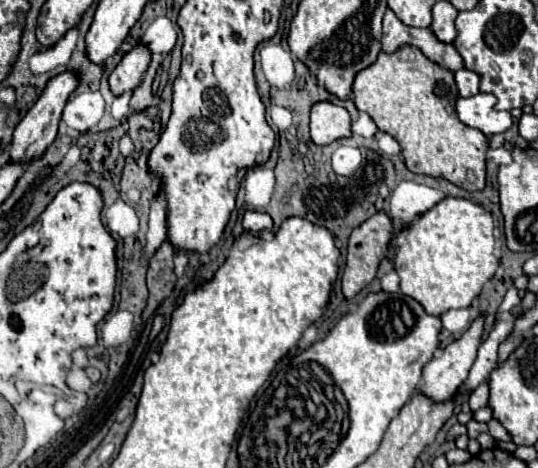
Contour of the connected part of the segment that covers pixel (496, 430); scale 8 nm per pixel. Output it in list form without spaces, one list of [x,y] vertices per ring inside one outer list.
[[[491,419],[489,423],[487,423],[487,427],[489,427],[489,434],[497,441],[511,441],[511,438],[507,431],[501,427],[501,423],[499,421],[495,421],[495,419]]]

